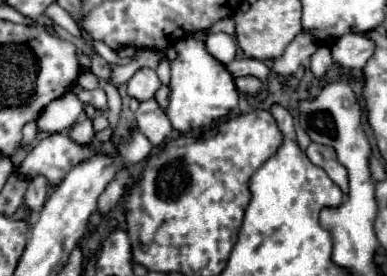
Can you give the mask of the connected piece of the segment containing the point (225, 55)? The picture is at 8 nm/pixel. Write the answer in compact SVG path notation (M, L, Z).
M212 33L206 39L206 49L224 65L228 65L236 55L236 41L228 33Z

